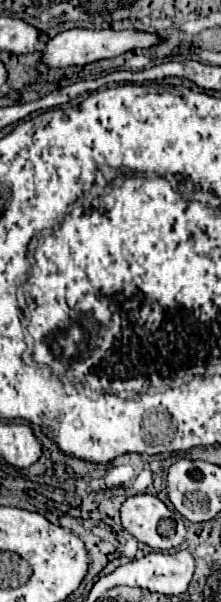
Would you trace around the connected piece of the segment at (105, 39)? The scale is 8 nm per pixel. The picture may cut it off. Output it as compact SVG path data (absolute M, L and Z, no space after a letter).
M71 29L63 31L51 41L47 41L43 61L51 67L71 67L71 65L87 65L101 59L113 59L119 57L131 49L149 49L163 43L163 37L157 33L141 31L141 29L129 29L129 31L115 31L115 29Z

